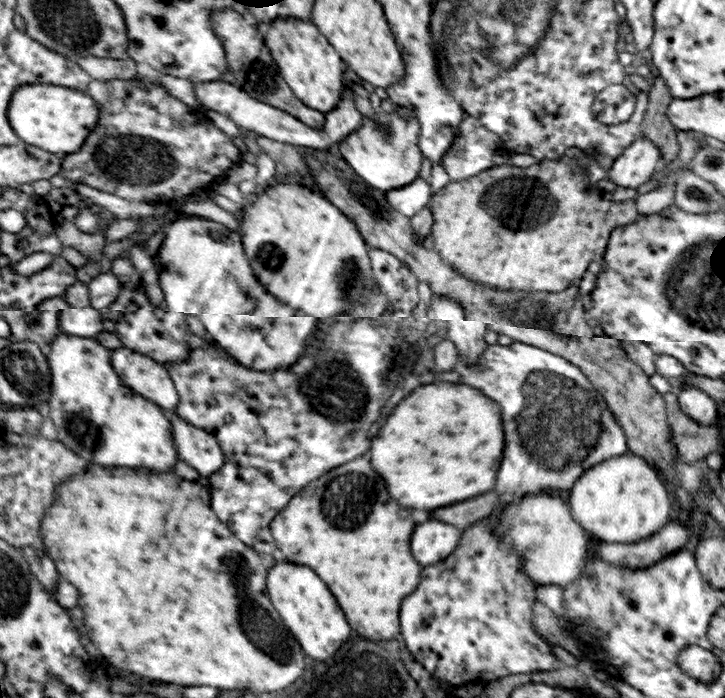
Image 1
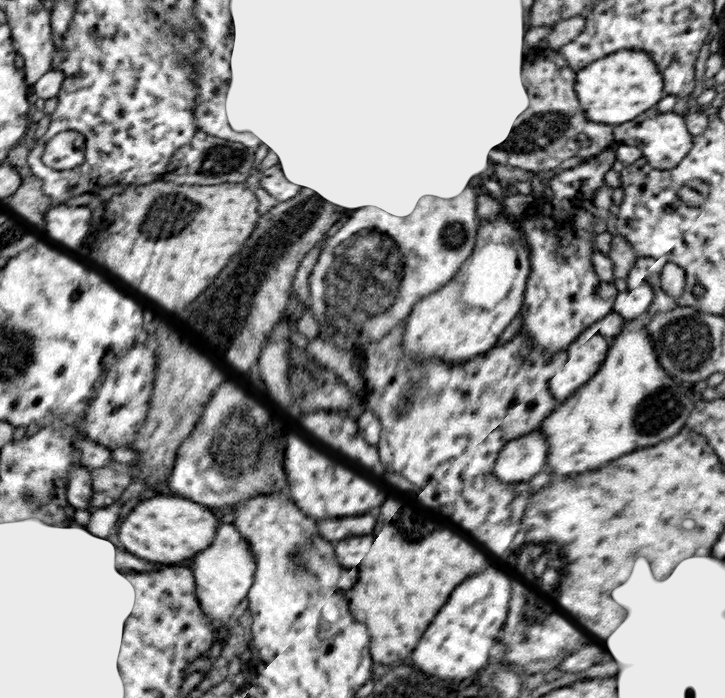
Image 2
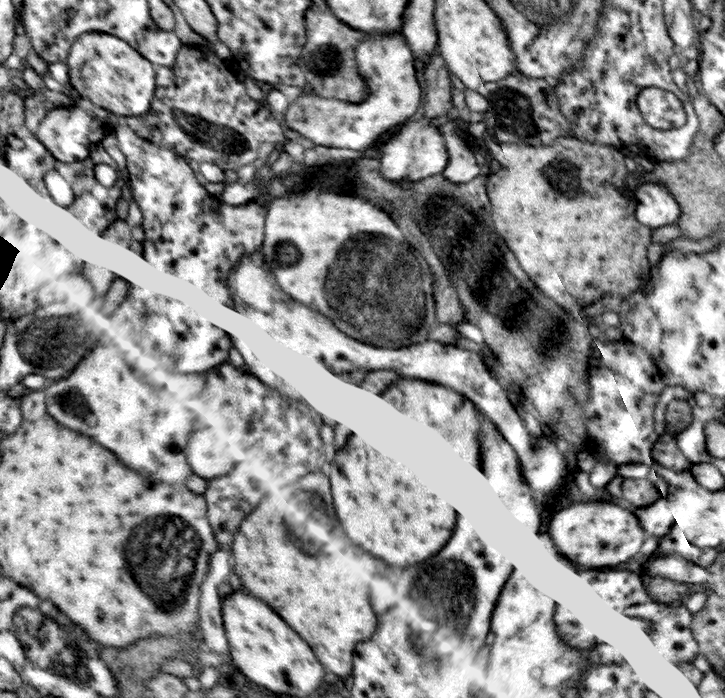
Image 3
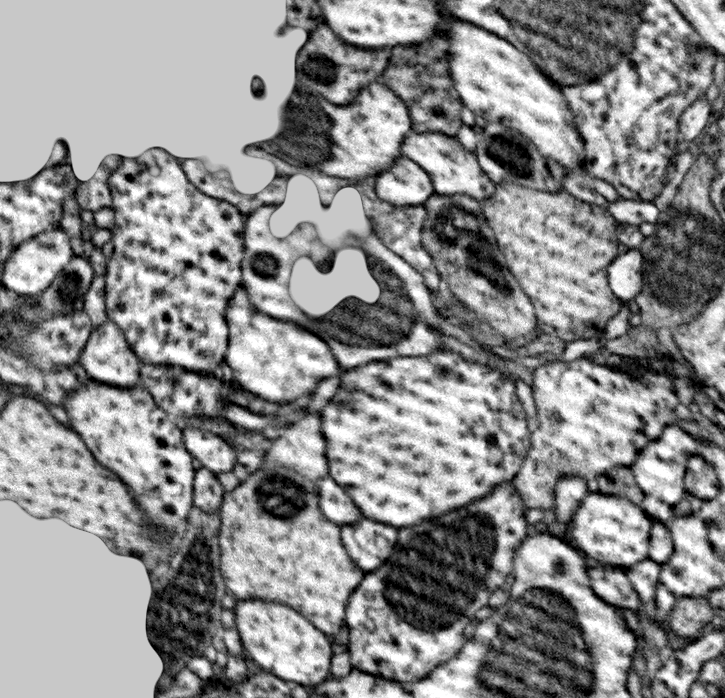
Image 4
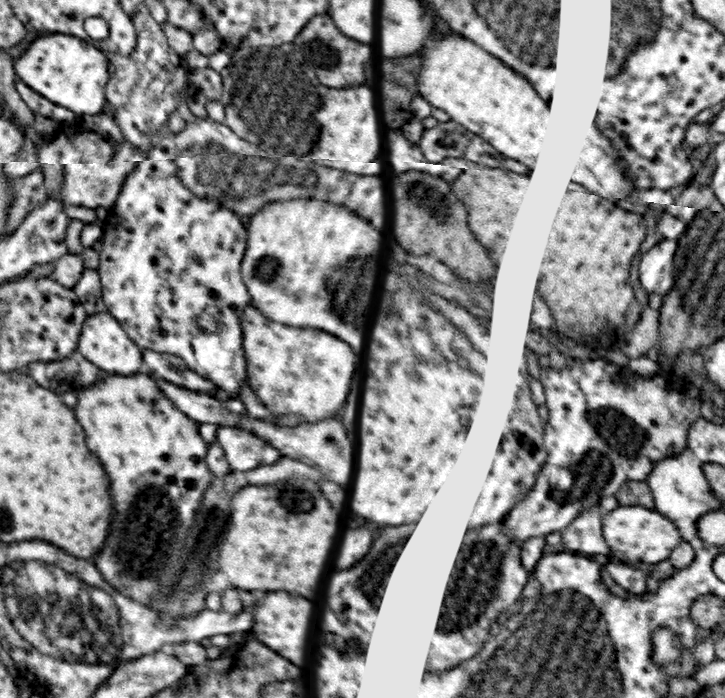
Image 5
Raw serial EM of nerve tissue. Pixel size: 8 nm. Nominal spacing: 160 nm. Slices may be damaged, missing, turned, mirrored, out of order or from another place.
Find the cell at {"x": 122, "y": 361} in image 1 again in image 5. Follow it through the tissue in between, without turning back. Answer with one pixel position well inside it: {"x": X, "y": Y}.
{"x": 103, "y": 340}

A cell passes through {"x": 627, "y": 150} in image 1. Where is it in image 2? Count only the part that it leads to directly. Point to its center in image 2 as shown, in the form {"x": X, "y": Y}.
{"x": 66, "y": 229}

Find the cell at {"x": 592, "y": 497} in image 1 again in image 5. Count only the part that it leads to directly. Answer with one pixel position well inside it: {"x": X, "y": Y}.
{"x": 636, "y": 533}

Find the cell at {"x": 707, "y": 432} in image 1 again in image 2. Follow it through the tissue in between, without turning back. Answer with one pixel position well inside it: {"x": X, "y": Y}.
{"x": 109, "y": 480}

